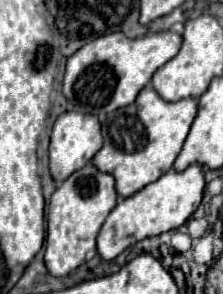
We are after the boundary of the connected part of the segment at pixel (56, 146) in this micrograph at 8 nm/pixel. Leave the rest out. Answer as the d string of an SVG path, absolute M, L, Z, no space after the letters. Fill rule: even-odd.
M72 110L61 114L51 132L51 146L49 146L49 170L51 176L57 184L61 184L73 170L79 170L87 162L91 162L93 154L103 146L103 136L101 136L101 124L93 114L81 114L77 110Z

